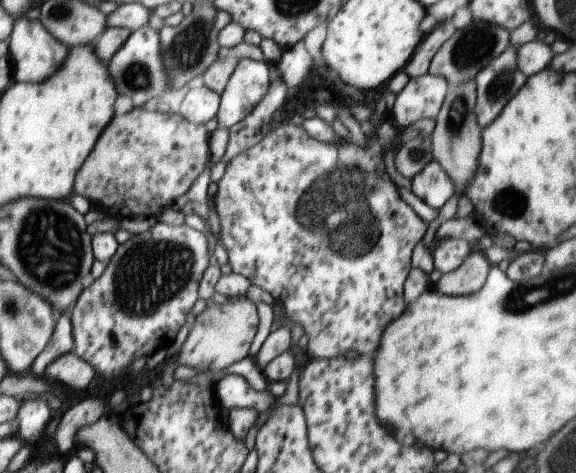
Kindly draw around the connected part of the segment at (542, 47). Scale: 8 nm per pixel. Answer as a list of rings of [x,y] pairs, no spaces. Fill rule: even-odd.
[[[541,40],[524,43],[515,50],[517,69],[526,78],[547,68],[552,56],[550,46],[541,42]]]

